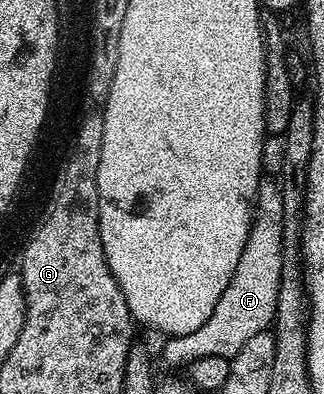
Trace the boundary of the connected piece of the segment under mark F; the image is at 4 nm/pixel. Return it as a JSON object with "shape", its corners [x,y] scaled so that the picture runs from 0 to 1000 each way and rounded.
{"shape":[[[812,452],[793,470],[781,566],[713,716],[627,827],[590,848],[519,855],[503,868],[503,898],[522,921],[590,924],[627,906],[716,909],[765,858],[821,840],[840,825],[852,805],[858,726],[867,721],[877,596],[880,536],[864,470],[846,454]]]}

